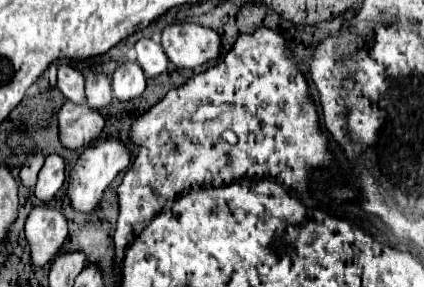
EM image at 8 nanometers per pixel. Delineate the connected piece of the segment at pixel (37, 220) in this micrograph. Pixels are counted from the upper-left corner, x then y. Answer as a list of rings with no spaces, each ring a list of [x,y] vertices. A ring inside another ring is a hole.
[[[34,207],[26,219],[26,241],[32,265],[48,265],[62,251],[66,235],[68,225],[60,211]]]

